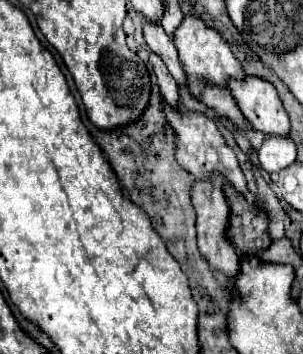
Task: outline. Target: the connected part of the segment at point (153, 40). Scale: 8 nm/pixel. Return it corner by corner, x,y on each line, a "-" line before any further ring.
144,20
142,22
142,32
144,32
144,38
146,38
148,48
164,60
164,64
168,66
170,74
174,76
174,80
178,84
186,84
186,74
184,74
184,70
180,66
174,40
164,32
164,28
158,22

